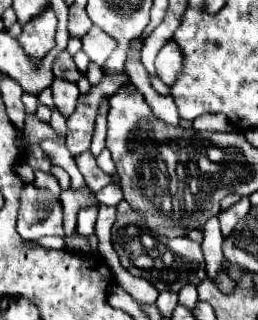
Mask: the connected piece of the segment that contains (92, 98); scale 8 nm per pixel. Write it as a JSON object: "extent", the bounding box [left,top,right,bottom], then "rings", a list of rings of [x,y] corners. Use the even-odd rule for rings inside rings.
{"extent":[66,74,128,156],"rings":[[[116,74],[116,76],[104,76],[98,86],[92,86],[88,94],[80,94],[78,106],[74,114],[68,118],[68,132],[66,132],[66,148],[70,154],[78,156],[90,148],[92,132],[94,132],[94,120],[98,114],[100,102],[114,94],[124,82],[128,80],[128,74]]]}

